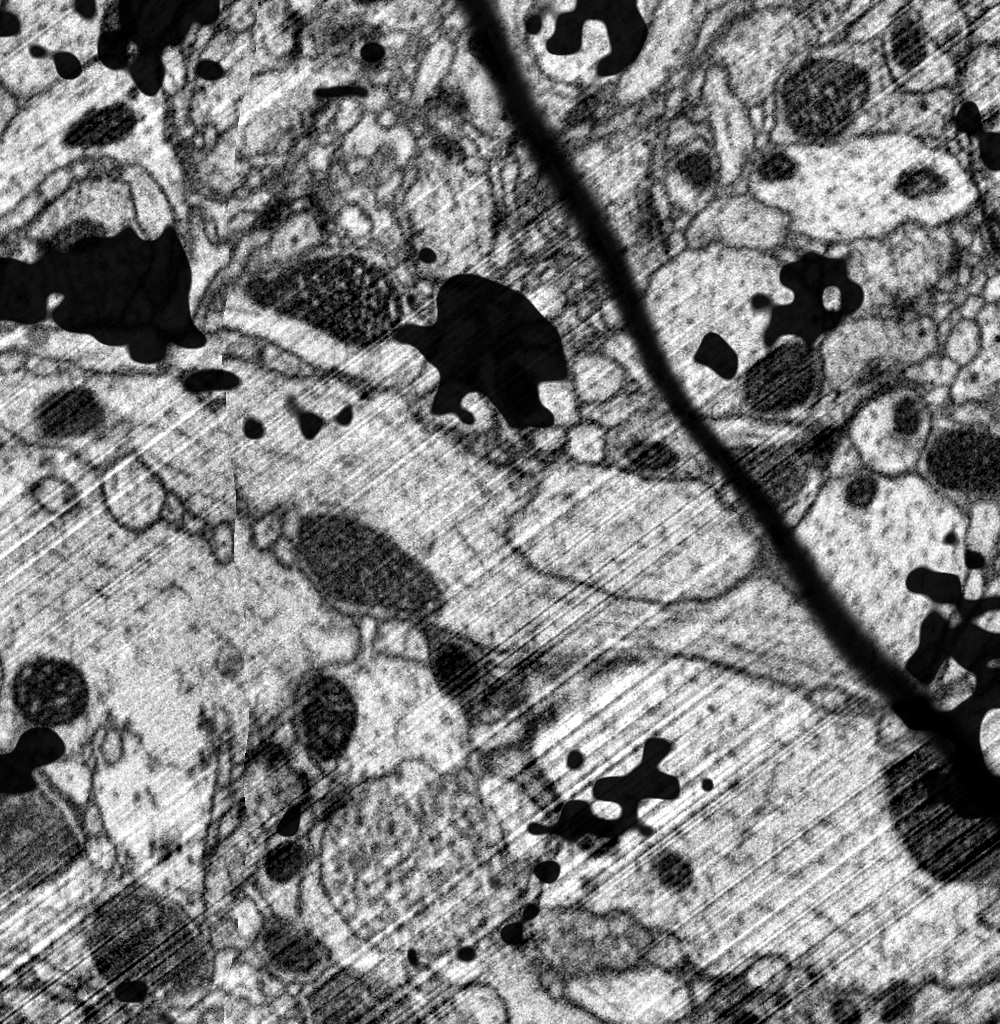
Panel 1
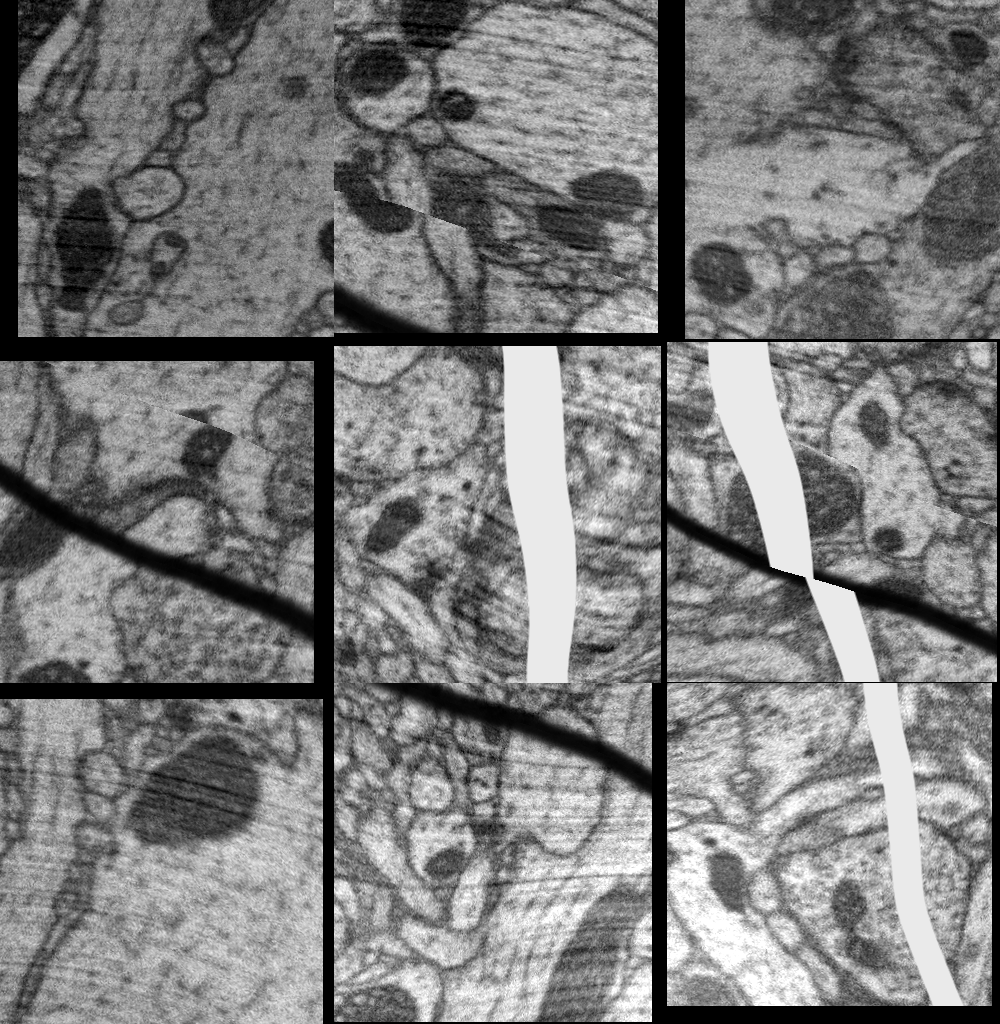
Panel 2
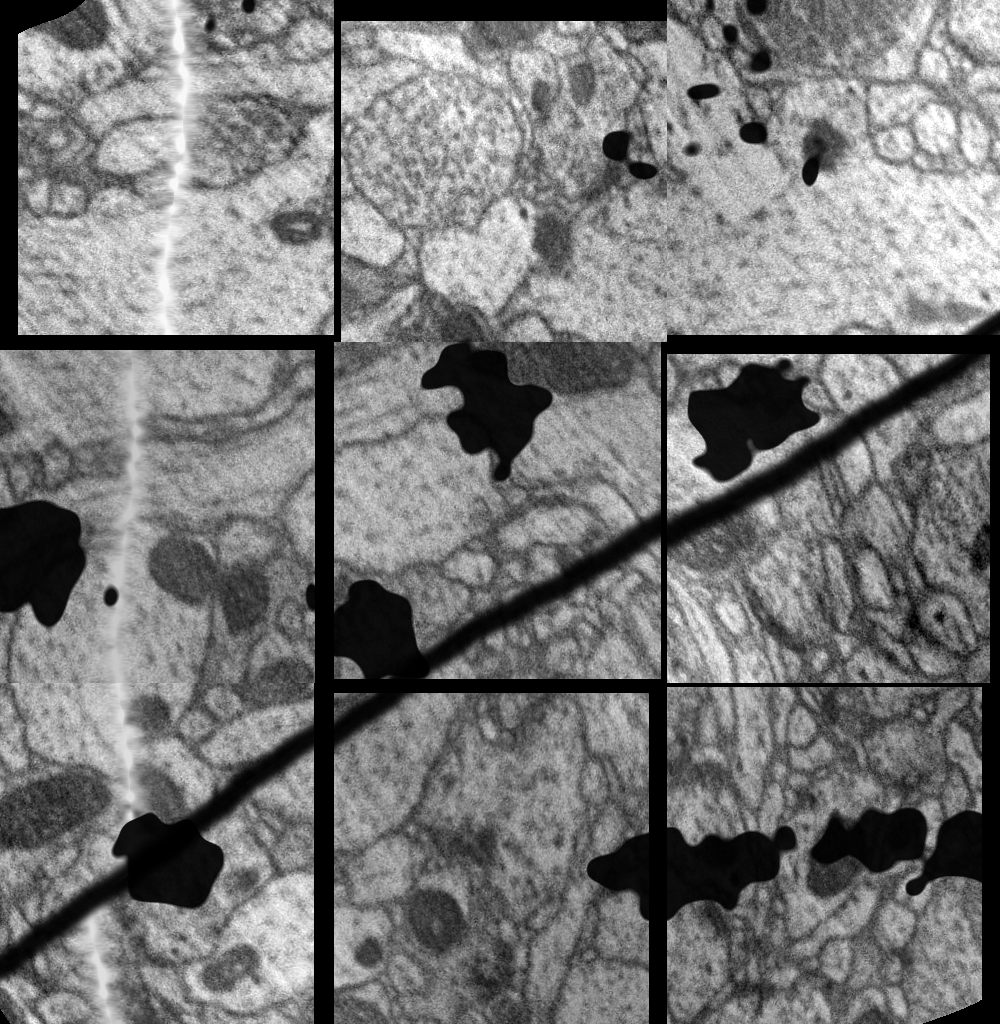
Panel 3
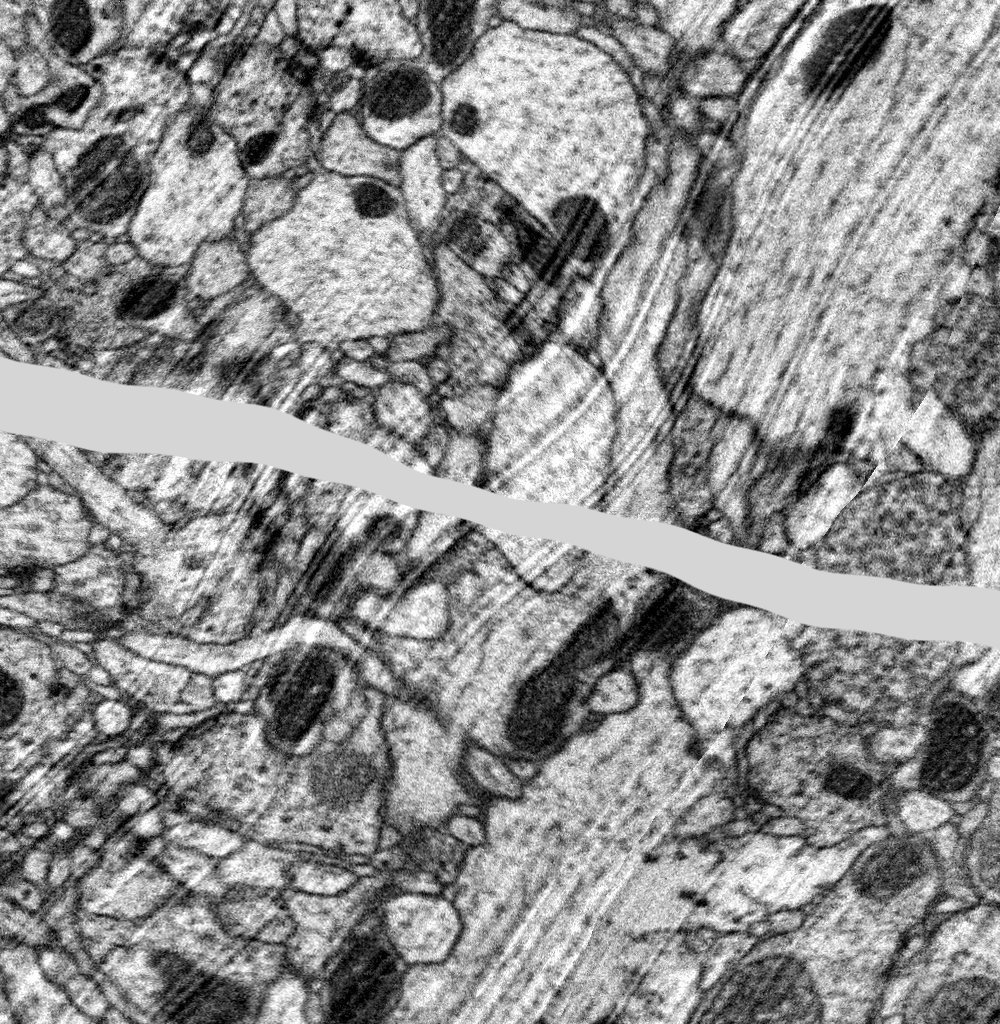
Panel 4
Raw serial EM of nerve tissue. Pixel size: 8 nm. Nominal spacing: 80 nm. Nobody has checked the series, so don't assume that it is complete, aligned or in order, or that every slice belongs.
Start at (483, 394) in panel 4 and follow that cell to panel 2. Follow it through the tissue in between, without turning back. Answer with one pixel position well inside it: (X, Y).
(483, 784)

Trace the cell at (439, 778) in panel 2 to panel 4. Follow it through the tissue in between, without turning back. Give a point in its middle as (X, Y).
(404, 408)

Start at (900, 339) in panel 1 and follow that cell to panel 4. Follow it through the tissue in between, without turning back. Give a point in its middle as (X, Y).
(345, 148)

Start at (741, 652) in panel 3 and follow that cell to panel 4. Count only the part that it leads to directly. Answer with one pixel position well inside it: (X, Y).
(164, 688)

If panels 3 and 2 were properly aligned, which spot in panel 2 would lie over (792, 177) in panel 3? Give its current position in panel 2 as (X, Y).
(327, 206)

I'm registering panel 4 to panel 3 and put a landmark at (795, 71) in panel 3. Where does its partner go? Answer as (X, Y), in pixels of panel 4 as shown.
(709, 988)

